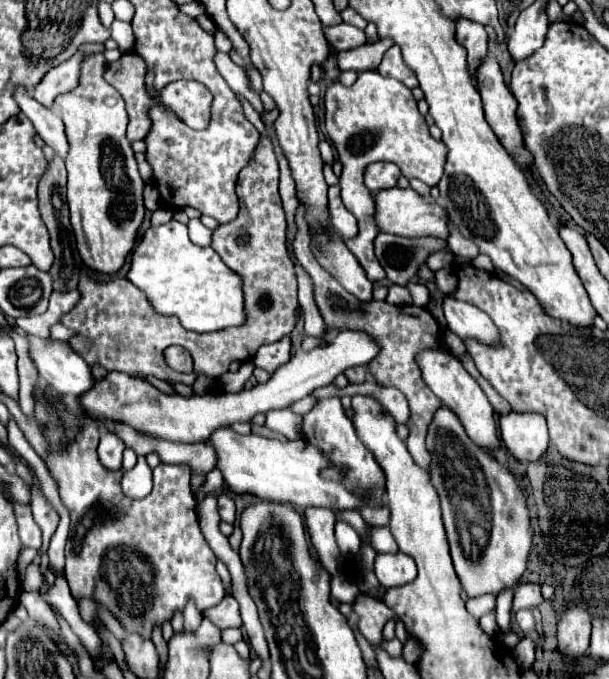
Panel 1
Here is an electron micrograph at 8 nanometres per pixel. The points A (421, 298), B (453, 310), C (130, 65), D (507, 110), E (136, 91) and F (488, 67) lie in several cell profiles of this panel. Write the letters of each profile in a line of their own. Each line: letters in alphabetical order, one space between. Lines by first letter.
A
B
C E
D F

